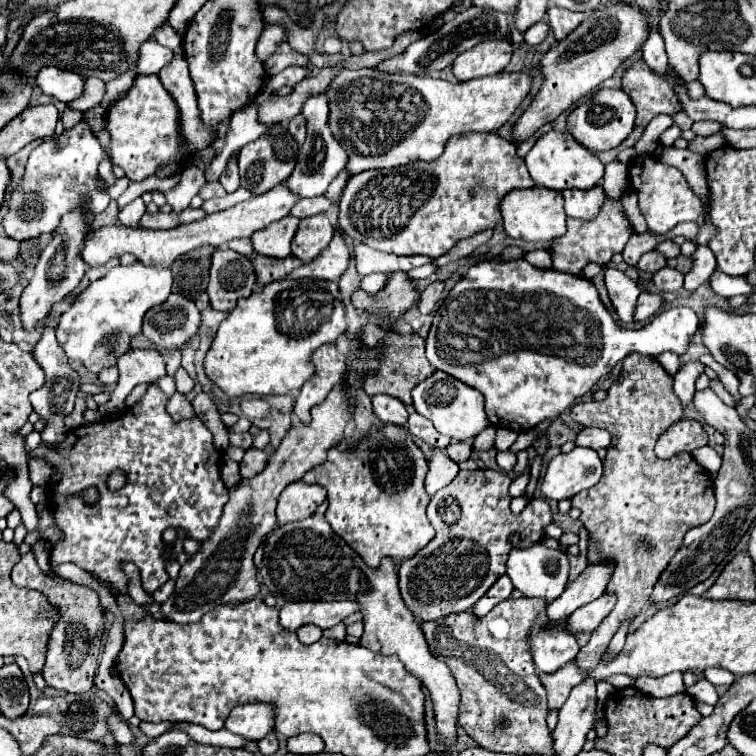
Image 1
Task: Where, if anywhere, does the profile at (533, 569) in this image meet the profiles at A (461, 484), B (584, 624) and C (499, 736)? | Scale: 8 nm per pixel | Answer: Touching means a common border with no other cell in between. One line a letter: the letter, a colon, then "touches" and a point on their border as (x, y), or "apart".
A: touches (522, 544)
B: apart
C: touches (537, 596)

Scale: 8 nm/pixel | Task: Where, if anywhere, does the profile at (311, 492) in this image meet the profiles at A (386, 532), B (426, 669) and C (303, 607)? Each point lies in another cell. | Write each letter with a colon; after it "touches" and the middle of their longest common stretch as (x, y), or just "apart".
A: touches (318, 484)
B: touches (297, 520)
C: apart

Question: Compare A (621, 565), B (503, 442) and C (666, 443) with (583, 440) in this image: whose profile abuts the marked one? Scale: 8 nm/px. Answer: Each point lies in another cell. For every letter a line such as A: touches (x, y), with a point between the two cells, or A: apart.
A: touches (600, 428)
B: apart
C: apart

